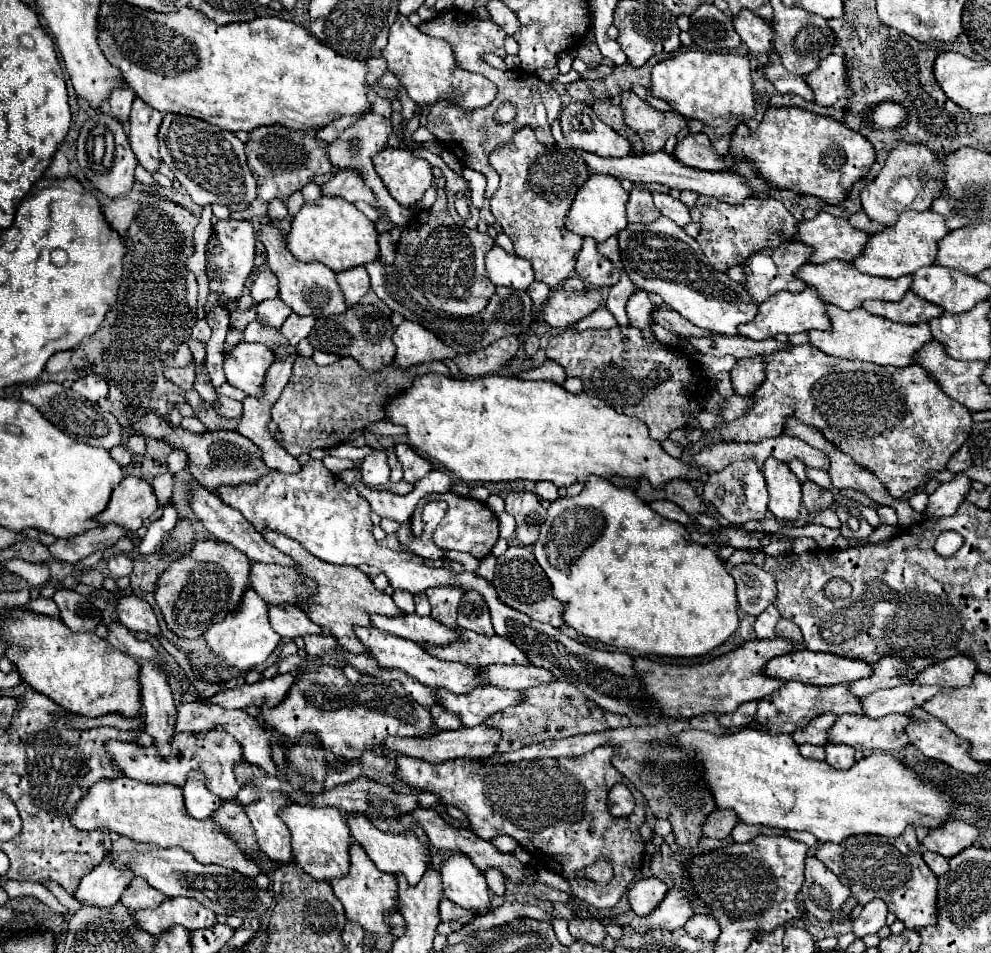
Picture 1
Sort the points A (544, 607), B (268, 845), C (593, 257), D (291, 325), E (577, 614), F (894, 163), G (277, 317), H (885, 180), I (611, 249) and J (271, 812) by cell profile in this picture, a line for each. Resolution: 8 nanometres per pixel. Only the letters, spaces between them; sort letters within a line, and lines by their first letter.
A
B J
C
D
E
F H
G
I

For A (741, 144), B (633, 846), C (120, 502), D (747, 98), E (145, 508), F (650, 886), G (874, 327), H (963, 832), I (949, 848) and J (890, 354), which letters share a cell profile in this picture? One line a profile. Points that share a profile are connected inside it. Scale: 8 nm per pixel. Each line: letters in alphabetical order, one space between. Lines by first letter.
A
B
C E
D
F
G J
H I

